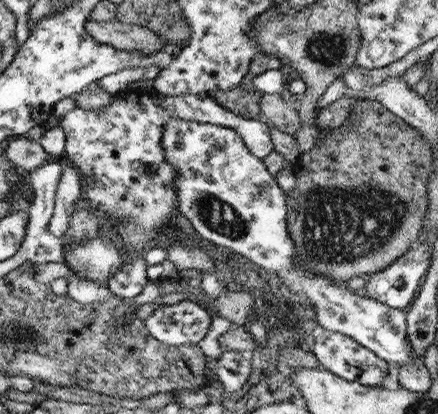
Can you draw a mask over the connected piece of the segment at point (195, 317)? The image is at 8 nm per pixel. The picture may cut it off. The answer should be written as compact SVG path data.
M182 300L173 306L162 305L145 319L150 334L167 345L198 345L212 322L200 304Z

